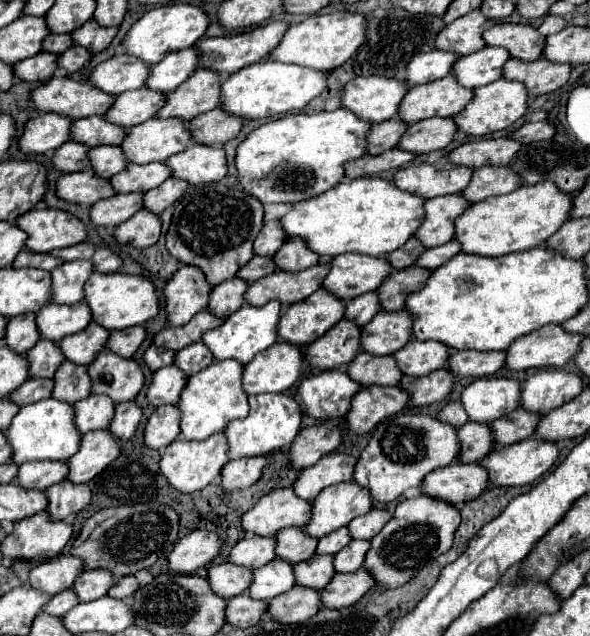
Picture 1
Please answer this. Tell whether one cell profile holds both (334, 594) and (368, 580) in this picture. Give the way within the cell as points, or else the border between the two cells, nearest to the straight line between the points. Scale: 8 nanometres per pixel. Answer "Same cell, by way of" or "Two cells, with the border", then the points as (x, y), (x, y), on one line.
Same cell, by way of (340, 599)

